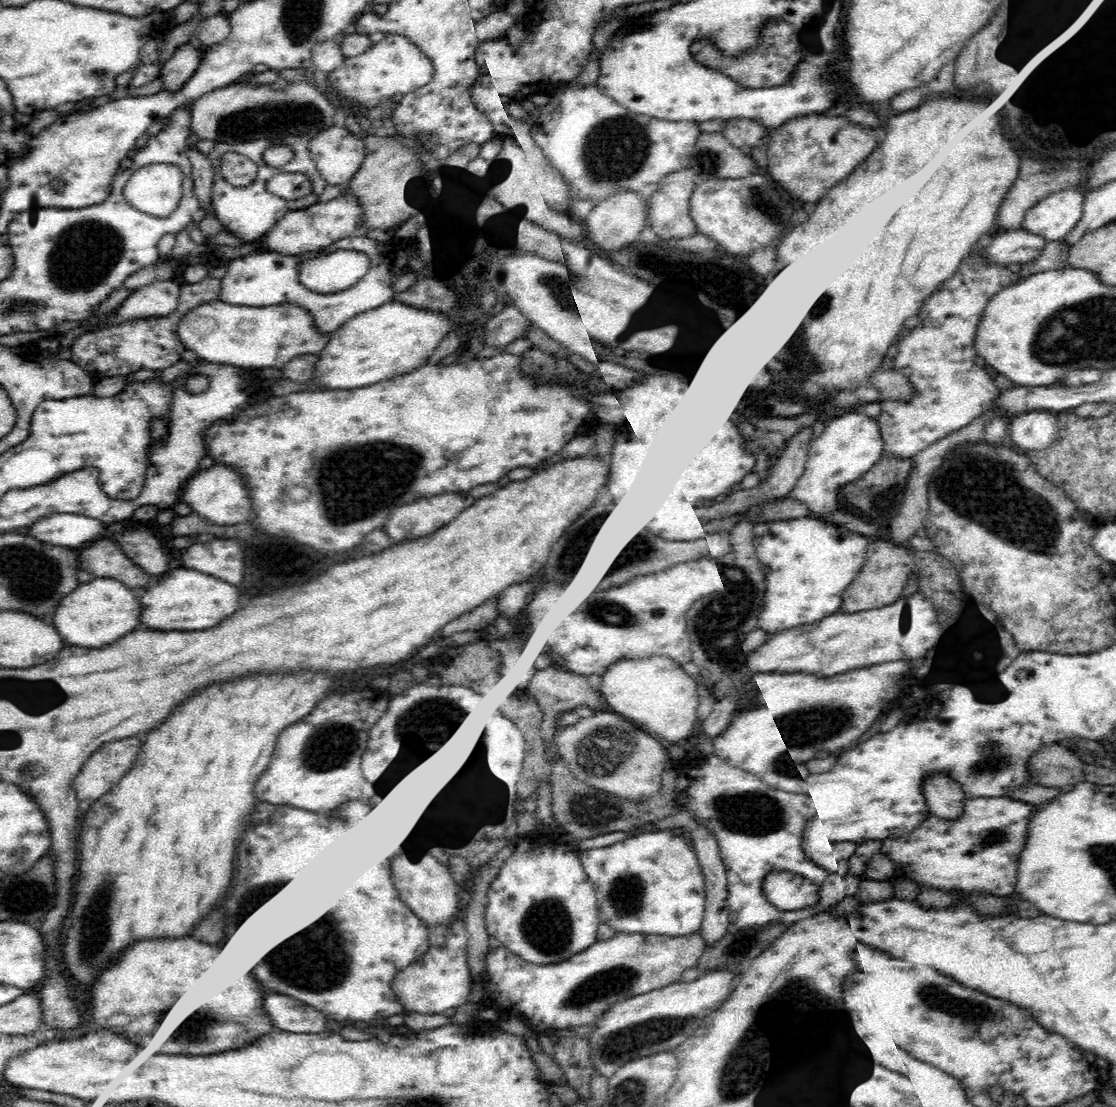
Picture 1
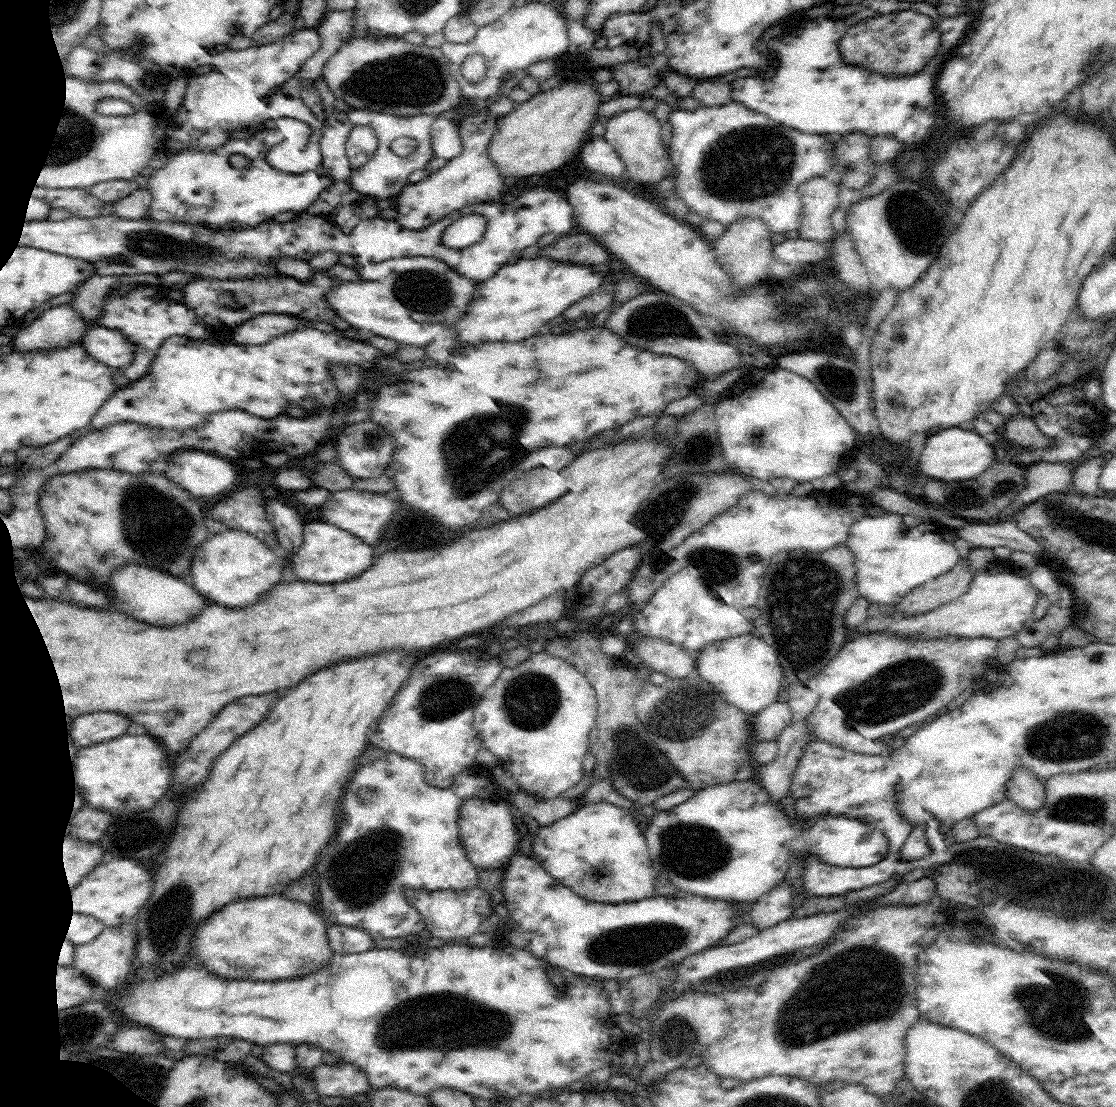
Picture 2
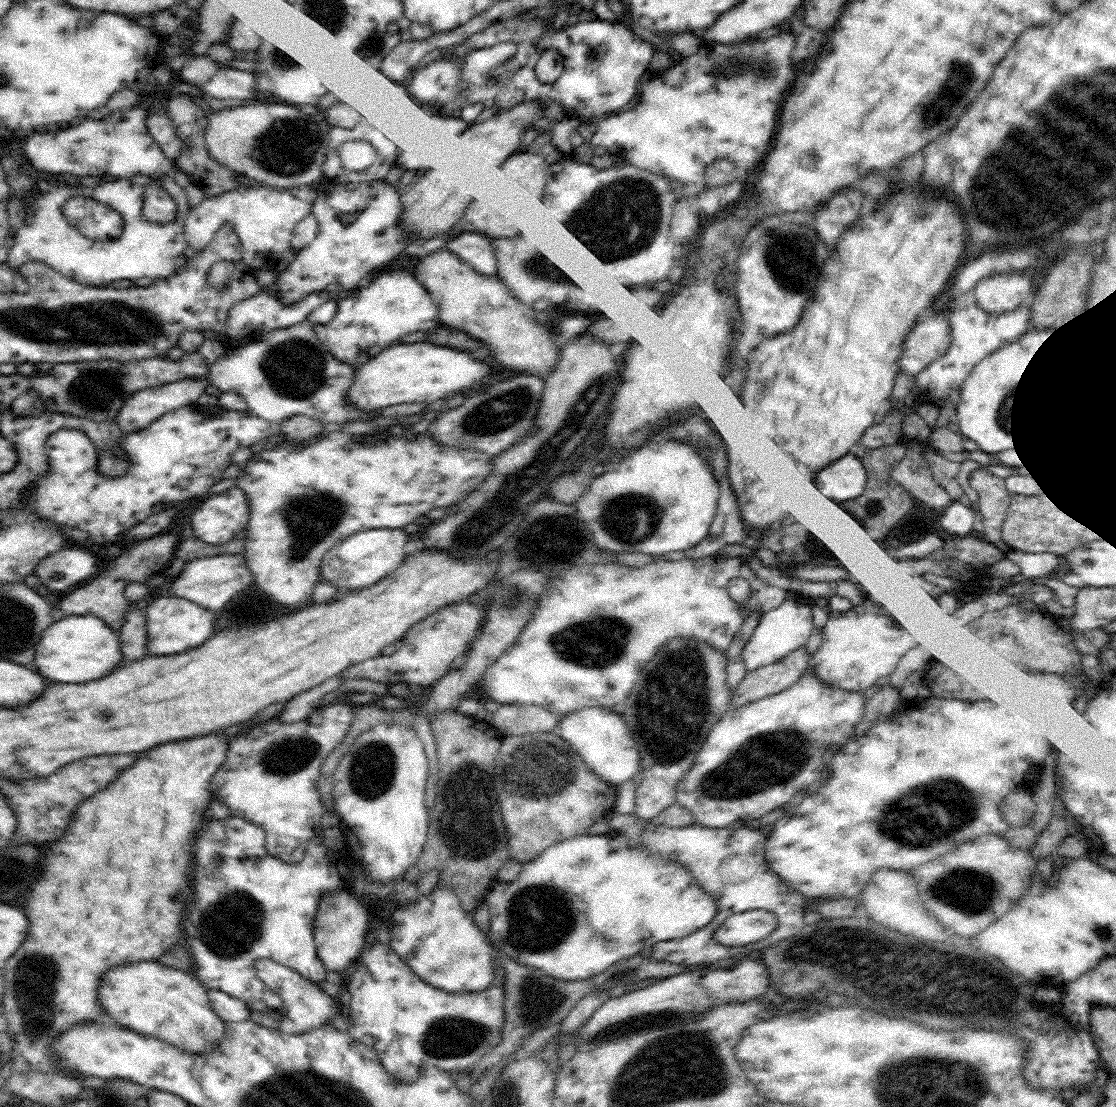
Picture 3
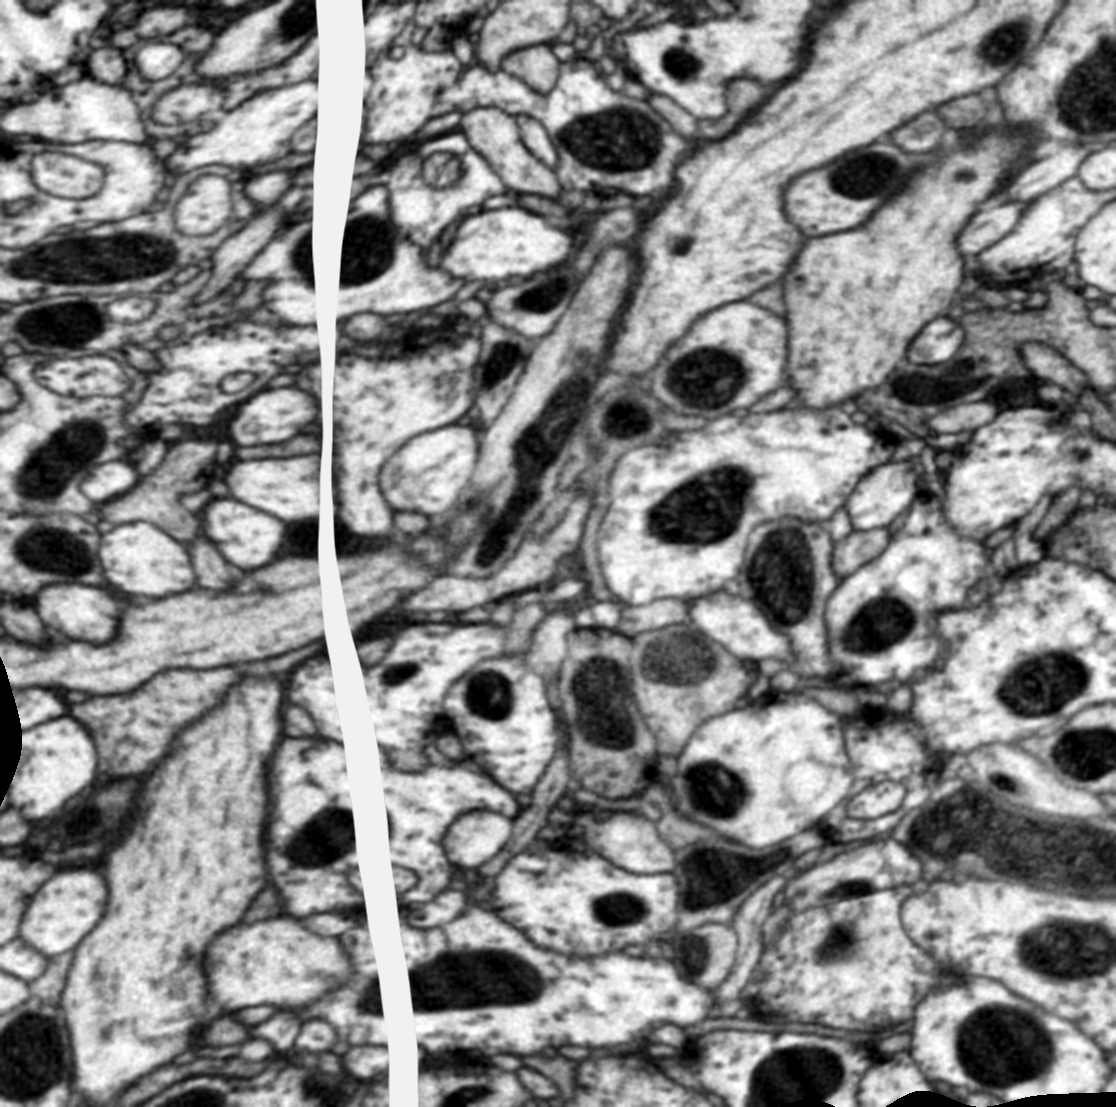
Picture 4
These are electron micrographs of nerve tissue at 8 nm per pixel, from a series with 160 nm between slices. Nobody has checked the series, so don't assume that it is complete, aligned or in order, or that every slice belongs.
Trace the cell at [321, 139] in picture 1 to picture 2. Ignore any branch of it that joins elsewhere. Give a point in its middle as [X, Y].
[447, 144]

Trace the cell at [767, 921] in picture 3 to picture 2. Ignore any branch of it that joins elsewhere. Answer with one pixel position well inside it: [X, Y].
[1062, 712]

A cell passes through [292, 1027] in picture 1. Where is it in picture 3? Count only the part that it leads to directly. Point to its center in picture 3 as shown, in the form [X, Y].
[225, 1006]

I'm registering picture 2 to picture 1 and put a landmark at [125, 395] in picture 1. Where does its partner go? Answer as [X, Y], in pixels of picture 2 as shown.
[245, 341]

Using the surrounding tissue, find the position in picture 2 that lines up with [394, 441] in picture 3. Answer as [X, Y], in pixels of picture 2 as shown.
[553, 353]

